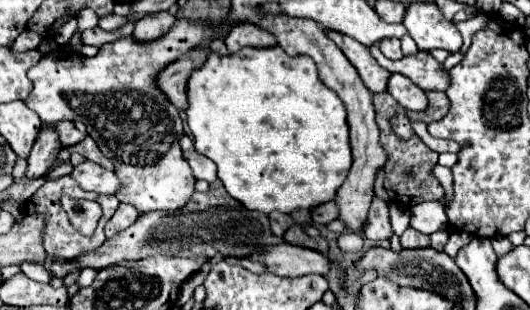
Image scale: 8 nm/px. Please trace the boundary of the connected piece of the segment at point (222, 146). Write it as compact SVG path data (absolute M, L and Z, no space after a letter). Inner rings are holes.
M281 47L261 51L245 49L241 55L227 57L209 51L205 65L193 71L187 95L187 123L195 139L195 149L219 167L219 179L227 193L245 209L293 213L335 199L335 193L343 185L353 163L345 119L347 113L337 93L319 81L313 59L305 55L289 59Z

